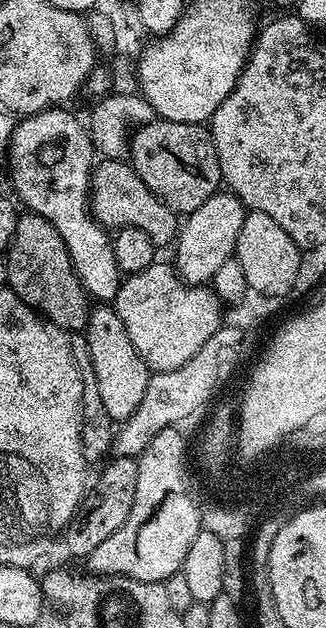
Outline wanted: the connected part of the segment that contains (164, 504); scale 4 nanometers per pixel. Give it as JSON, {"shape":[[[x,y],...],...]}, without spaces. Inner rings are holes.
{"shape":[[[172,427],[157,431],[157,435],[153,435],[153,439],[149,439],[149,443],[145,447],[145,451],[140,453],[137,460],[137,495],[133,499],[133,511],[129,511],[129,519],[125,519],[125,523],[121,523],[121,527],[117,527],[117,531],[113,531],[113,535],[109,535],[109,539],[105,539],[105,543],[101,543],[101,547],[97,547],[97,551],[93,551],[85,558],[85,565],[92,574],[101,577],[128,577],[129,579],[141,579],[142,581],[165,582],[173,576],[174,573],[182,570],[185,563],[185,554],[189,551],[189,543],[193,543],[193,539],[200,531],[200,502],[195,502],[193,494],[187,490],[187,441],[179,434],[178,428]]]}

